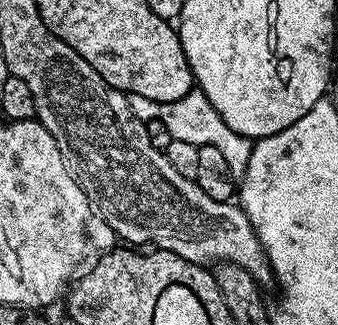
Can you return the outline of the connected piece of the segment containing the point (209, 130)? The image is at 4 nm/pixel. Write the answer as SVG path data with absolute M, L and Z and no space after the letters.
M193 88L182 98L170 103L160 103L154 99L129 95L128 105L137 120L162 120L166 122L171 140L189 142L190 145L196 147L206 144L217 146L218 150L221 150L222 154L225 155L233 177L243 176L245 168L249 164L254 142L248 136L240 135L237 131L230 129L230 126L226 125L222 116L218 114L214 106L210 105L209 99L199 88Z

